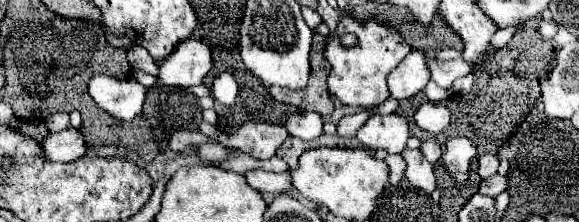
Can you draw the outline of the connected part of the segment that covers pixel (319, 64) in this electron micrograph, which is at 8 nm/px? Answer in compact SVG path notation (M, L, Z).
M314 36L318 38L312 46L310 52L310 80L306 84L306 88L302 90L280 90L280 86L270 86L270 94L274 100L284 102L284 104L292 104L300 110L312 110L318 112L322 116L330 116L334 112L334 102L326 90L326 78L330 72L330 64L326 62L322 48L324 48L324 38L322 36Z

